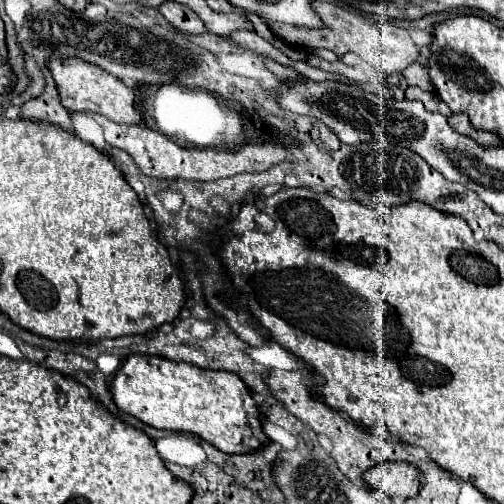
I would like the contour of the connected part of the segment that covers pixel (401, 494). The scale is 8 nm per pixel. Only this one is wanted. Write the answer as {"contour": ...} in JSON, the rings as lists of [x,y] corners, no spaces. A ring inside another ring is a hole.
{"contour":[[[384,462],[364,474],[364,480],[392,498],[414,498],[420,490],[420,468],[412,462]]]}

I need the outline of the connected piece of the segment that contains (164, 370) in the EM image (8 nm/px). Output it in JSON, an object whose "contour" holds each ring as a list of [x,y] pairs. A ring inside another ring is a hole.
{"contour":[[[132,354],[112,378],[112,394],[120,410],[142,422],[162,430],[200,436],[224,452],[254,452],[270,442],[262,430],[256,400],[234,372],[204,370],[188,362]]]}

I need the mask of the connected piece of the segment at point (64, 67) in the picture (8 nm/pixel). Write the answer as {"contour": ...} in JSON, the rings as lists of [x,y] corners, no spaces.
{"contour":[[[54,58],[48,60],[48,68],[60,90],[62,104],[72,112],[96,112],[116,124],[142,124],[142,114],[136,108],[136,94],[120,78],[108,74],[96,64],[84,62],[82,58]]]}

